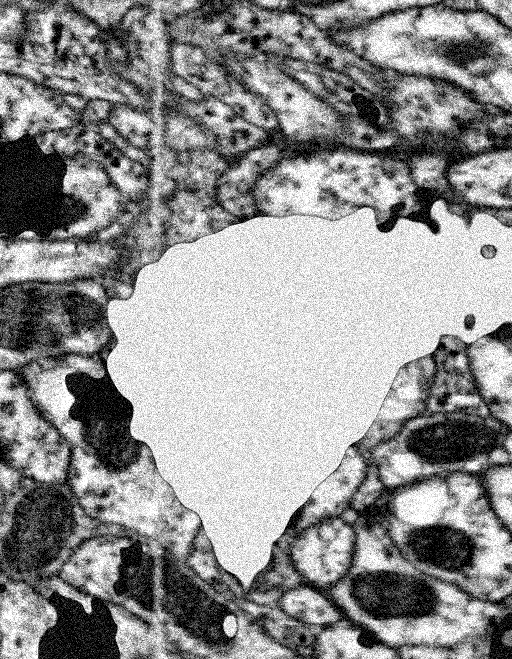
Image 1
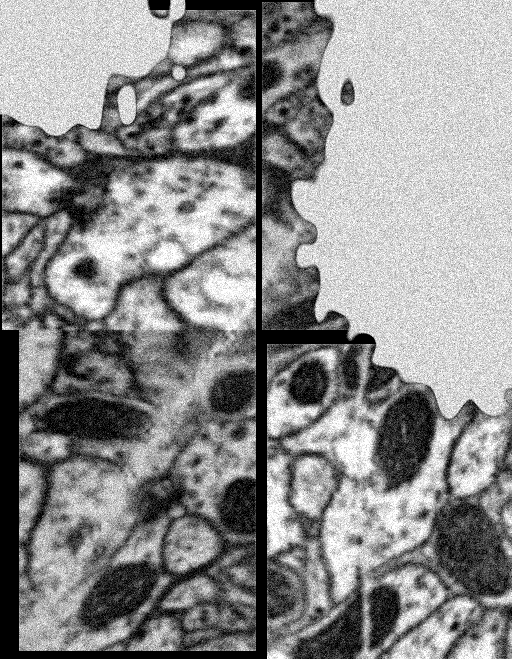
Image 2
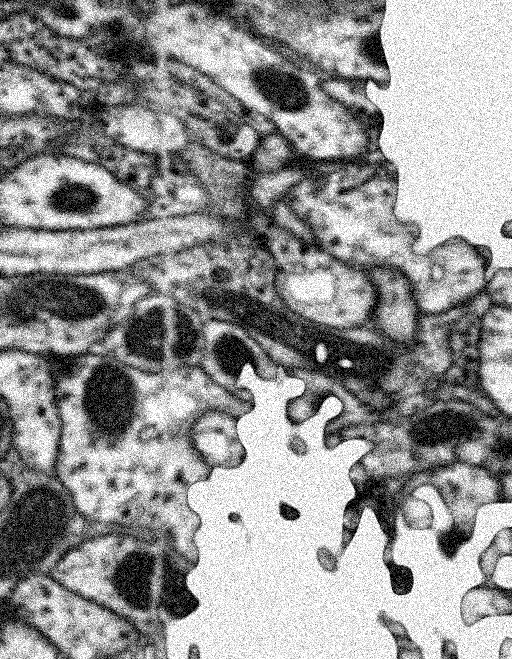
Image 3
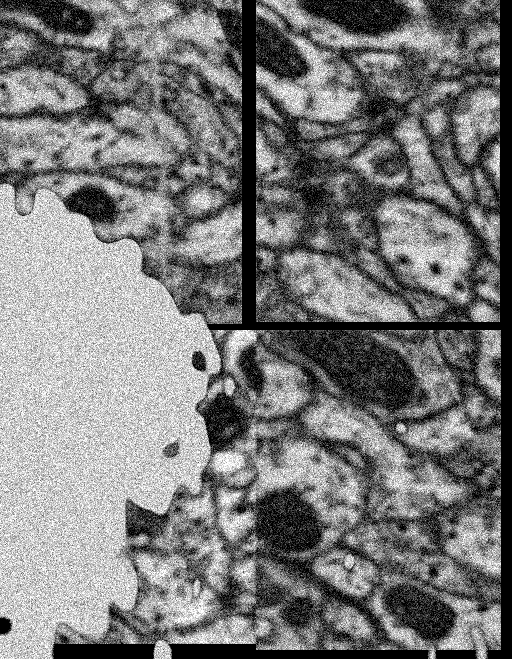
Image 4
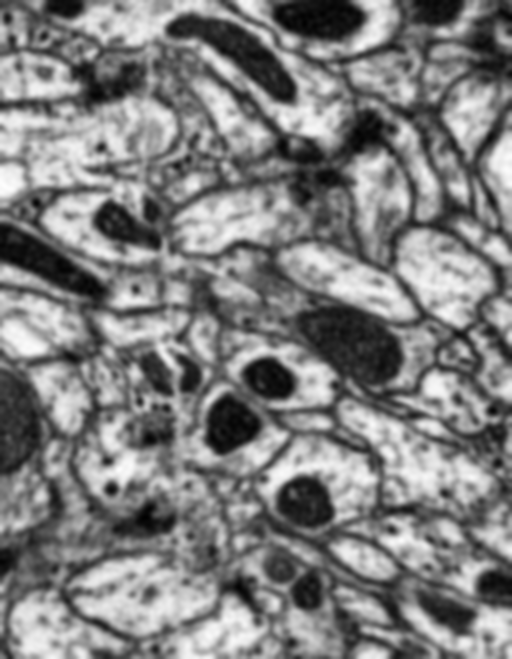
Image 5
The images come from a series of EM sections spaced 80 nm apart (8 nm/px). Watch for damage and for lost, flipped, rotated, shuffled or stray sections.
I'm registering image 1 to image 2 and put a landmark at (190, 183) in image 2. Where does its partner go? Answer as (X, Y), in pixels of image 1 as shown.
(338, 180)

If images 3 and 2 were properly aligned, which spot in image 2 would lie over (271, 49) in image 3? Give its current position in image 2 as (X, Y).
(270, 34)

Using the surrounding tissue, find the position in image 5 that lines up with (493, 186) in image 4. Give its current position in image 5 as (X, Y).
(494, 207)

